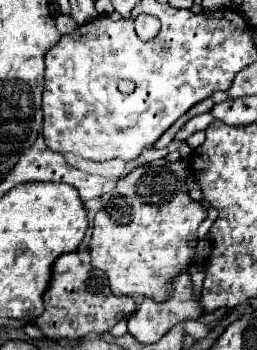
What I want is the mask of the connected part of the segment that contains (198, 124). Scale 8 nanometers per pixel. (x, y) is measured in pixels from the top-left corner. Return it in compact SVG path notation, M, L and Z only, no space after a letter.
M201 114L201 116L195 116L195 118L191 118L191 120L187 120L185 122L185 126L175 134L175 140L187 140L191 134L195 134L195 132L199 132L199 130L205 130L211 122L213 122L215 118L211 116L211 114Z

